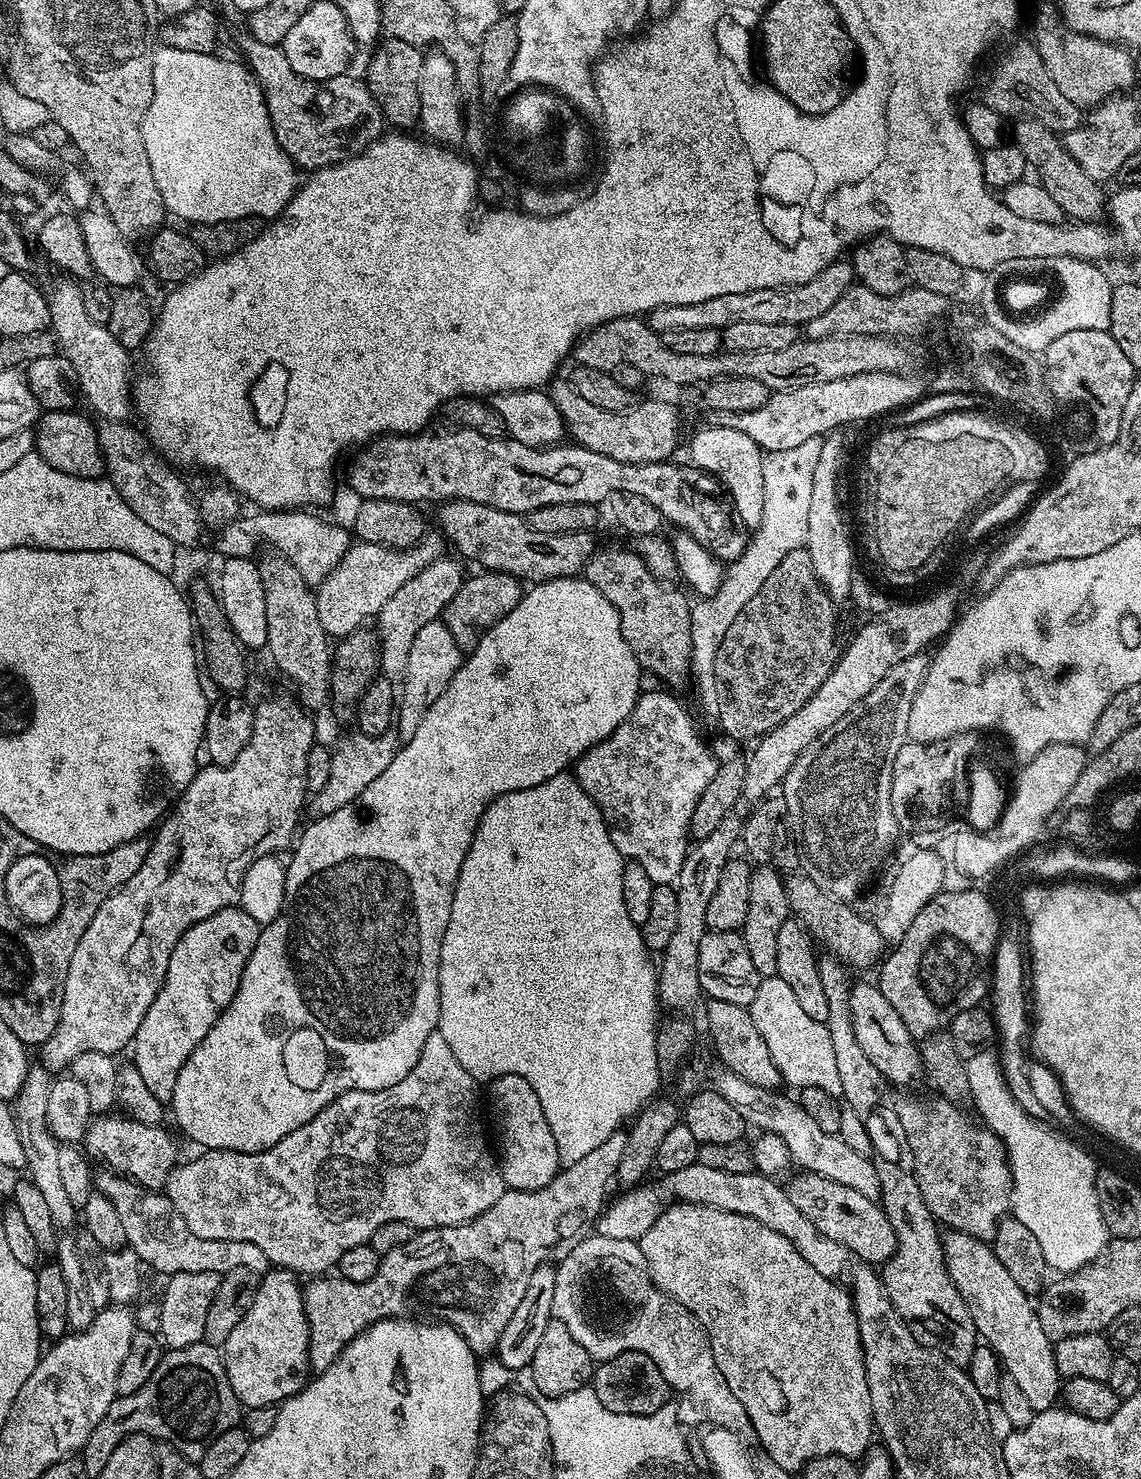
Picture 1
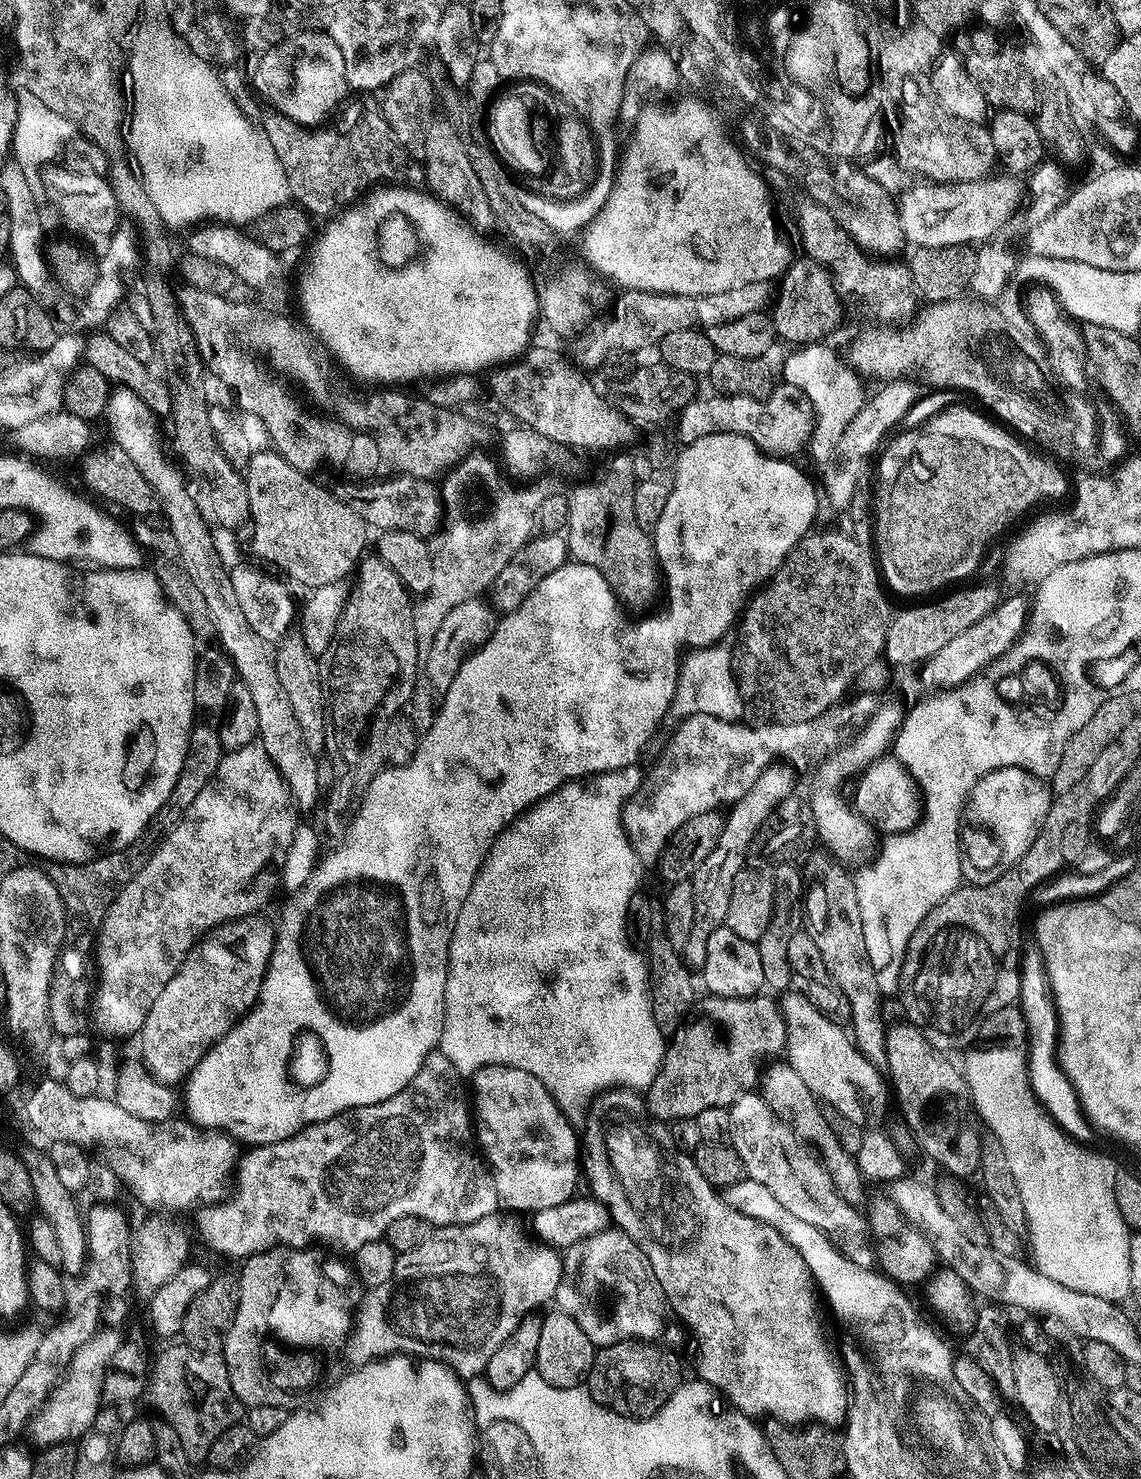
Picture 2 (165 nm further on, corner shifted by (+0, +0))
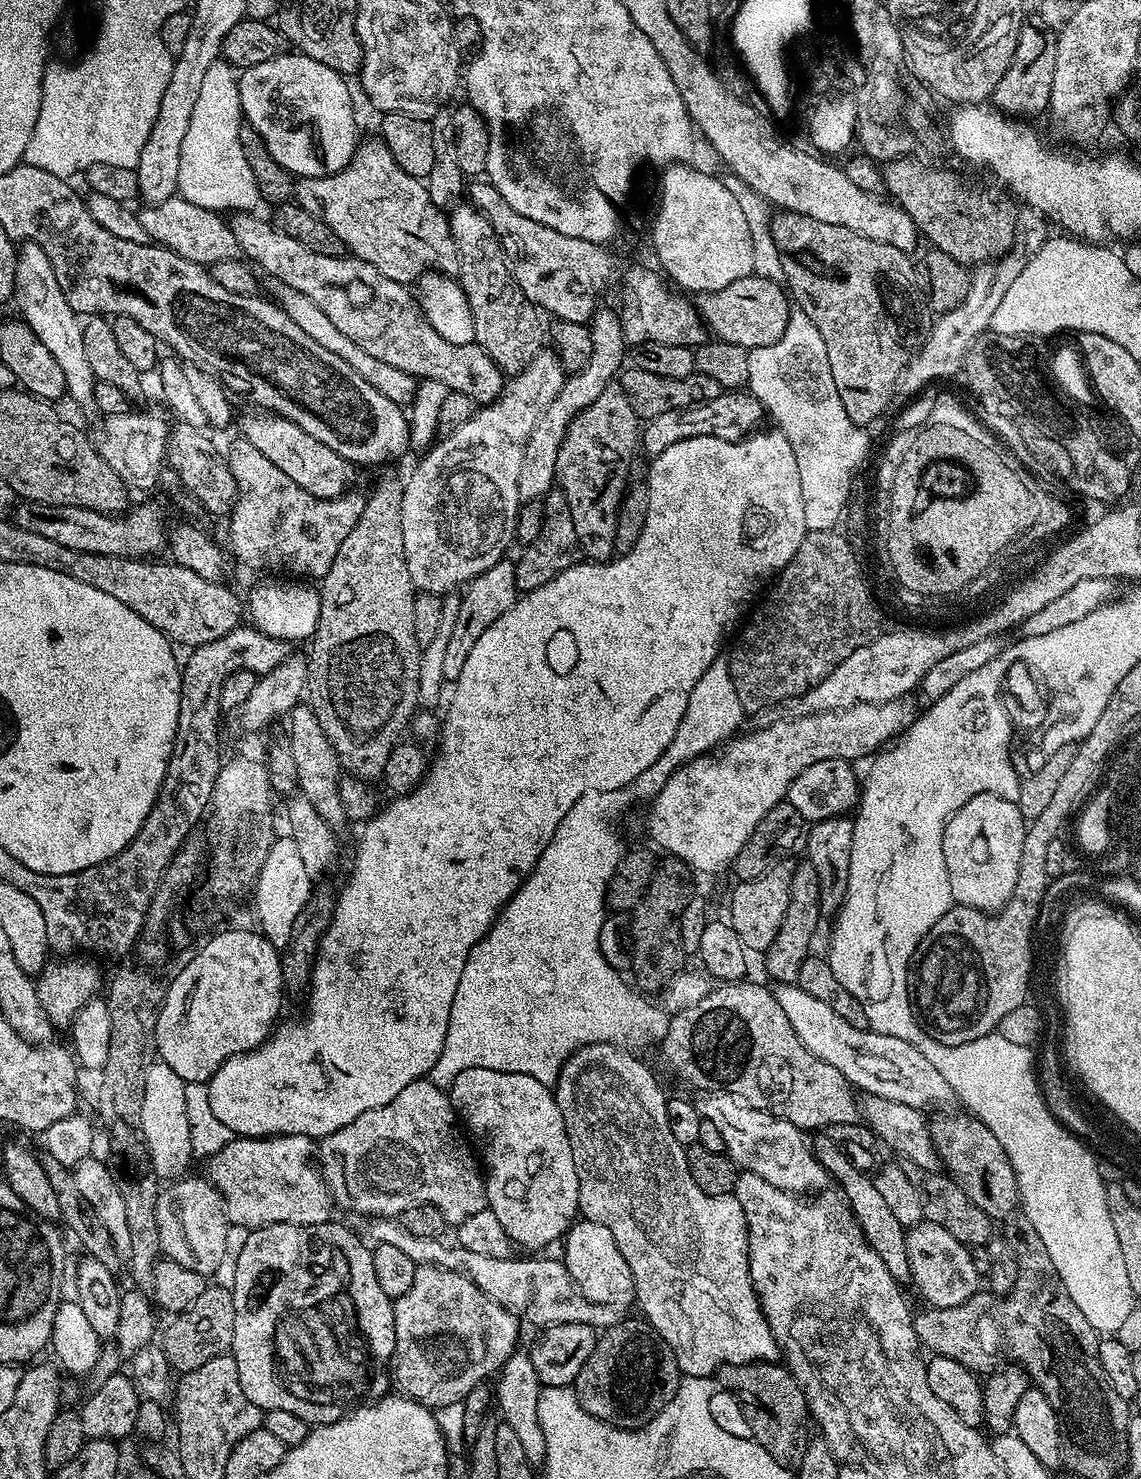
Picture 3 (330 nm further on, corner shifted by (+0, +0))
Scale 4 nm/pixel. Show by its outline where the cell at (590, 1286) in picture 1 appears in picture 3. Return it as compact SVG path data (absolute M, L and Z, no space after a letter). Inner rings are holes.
M581 1219L573 1223L563 1237L564 1256L562 1263L568 1267L570 1278L577 1290L592 1304L602 1308L622 1310L636 1299L634 1278L630 1274L630 1266L626 1266L626 1258L622 1258L622 1250L618 1250L618 1242L614 1242L614 1234L606 1230L598 1222Z

